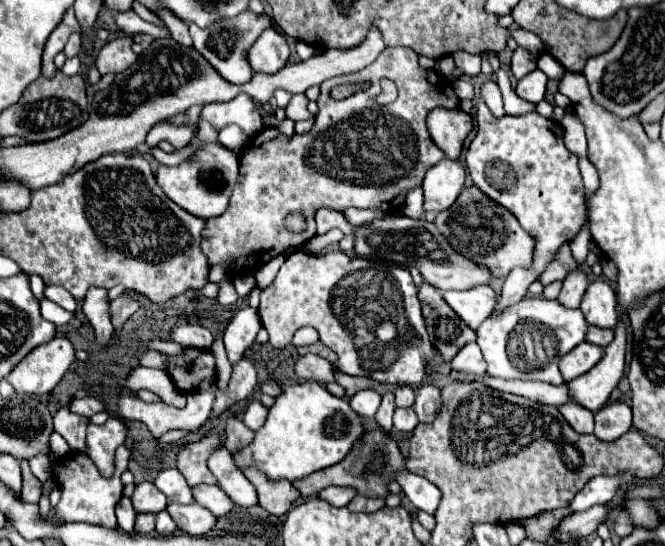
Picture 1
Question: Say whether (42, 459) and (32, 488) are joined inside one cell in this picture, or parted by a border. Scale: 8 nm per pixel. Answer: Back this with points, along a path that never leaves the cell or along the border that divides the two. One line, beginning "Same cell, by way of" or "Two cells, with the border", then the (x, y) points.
Two cells, with the border (28, 460), (31, 473), (35, 475), (35, 477), (39, 479), (39, 481), (42, 481), (44, 484)

